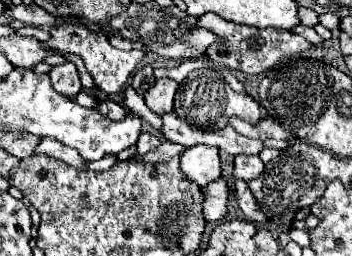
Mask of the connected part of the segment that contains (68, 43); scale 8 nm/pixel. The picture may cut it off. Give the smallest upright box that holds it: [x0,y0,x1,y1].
[45,25,145,93]

